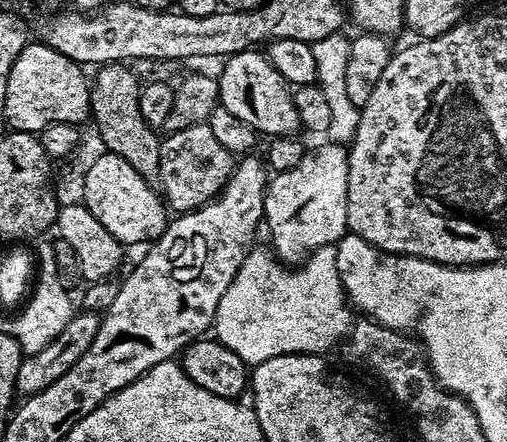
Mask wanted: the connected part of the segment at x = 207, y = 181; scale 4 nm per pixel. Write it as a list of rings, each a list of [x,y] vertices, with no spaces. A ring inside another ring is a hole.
[[[206,122],[195,124],[182,131],[169,133],[161,141],[160,186],[172,210],[188,212],[207,201],[213,201],[232,176],[236,158],[233,158],[210,127]]]

